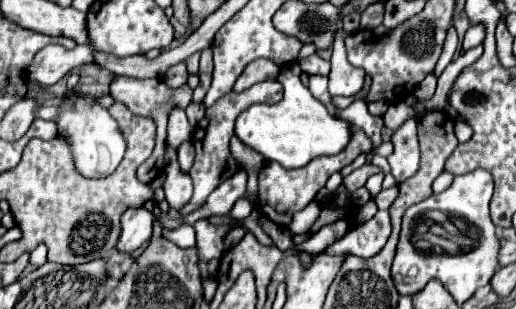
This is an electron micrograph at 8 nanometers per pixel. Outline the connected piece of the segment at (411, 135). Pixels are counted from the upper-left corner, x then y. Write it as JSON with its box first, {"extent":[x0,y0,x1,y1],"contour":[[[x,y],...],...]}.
{"extent":[388,118,420,182],"contour":[[[410,118],[392,134],[394,152],[388,156],[388,164],[396,182],[402,182],[416,174],[420,162],[420,146],[418,146],[418,120]]]}

